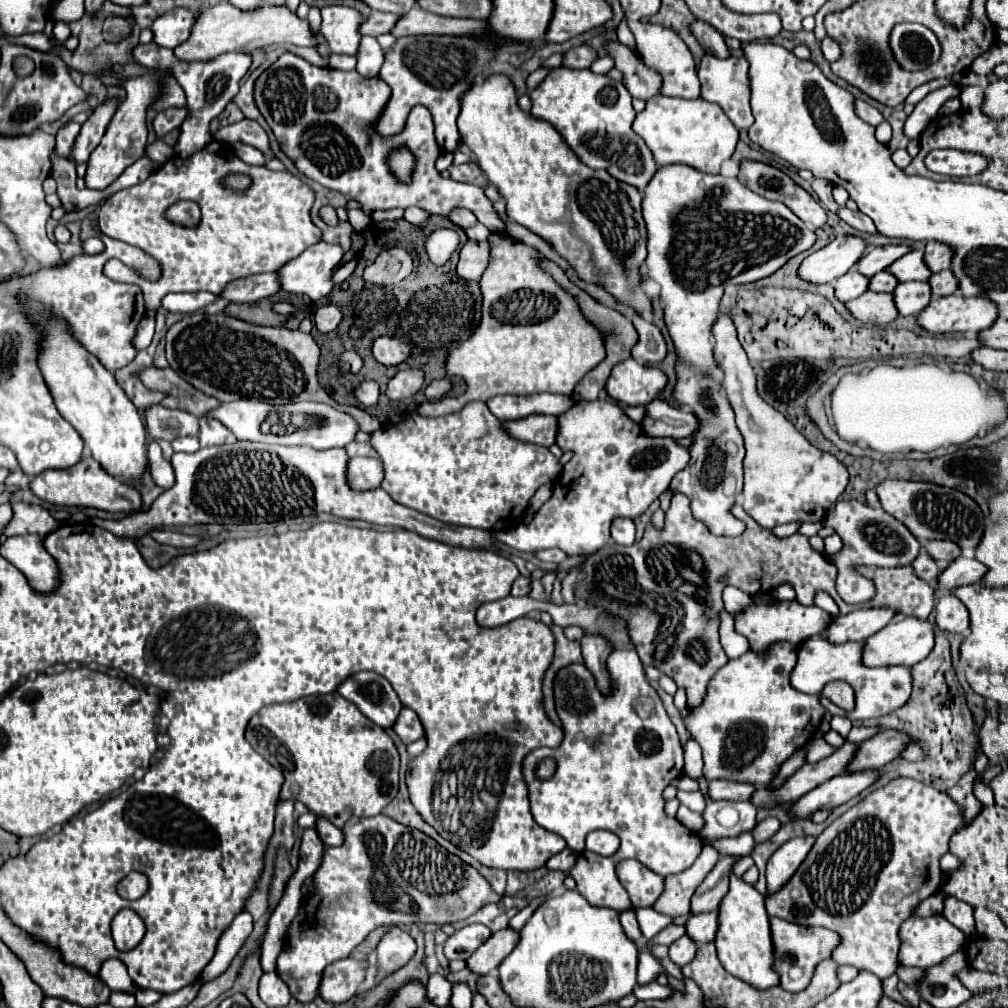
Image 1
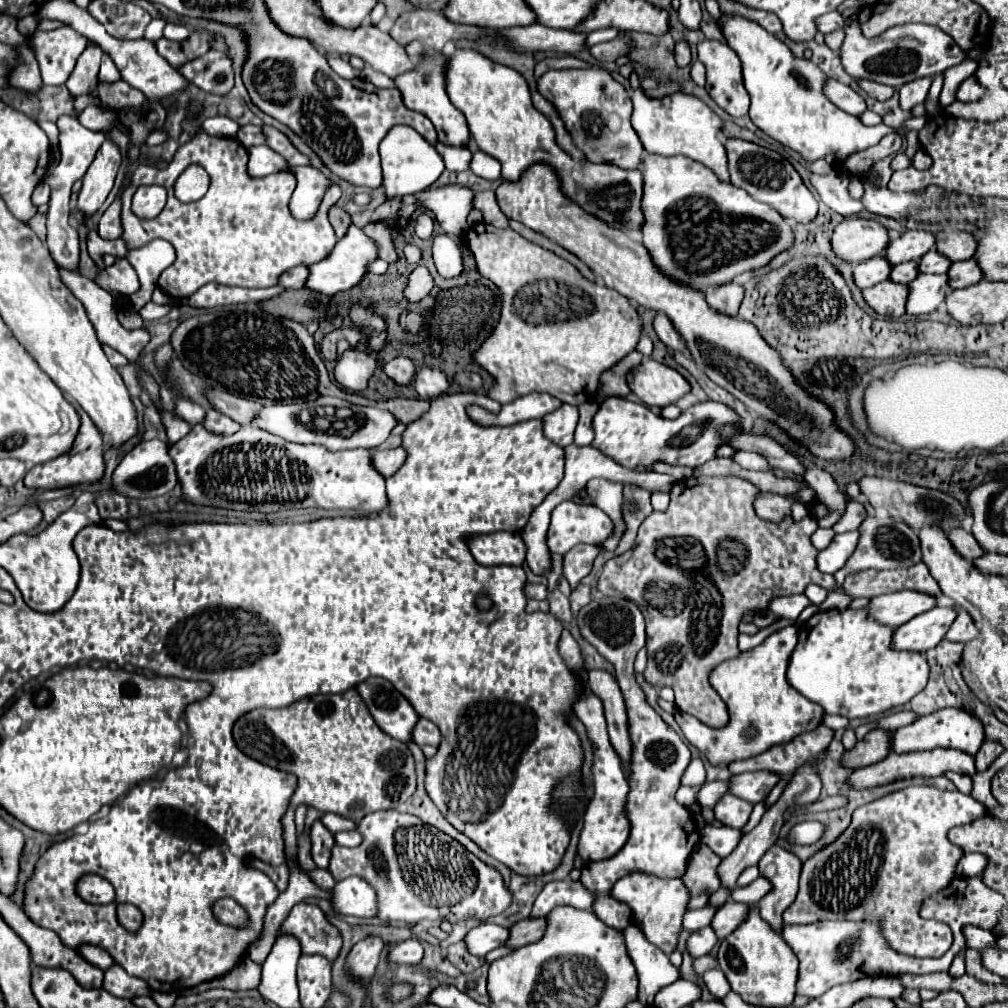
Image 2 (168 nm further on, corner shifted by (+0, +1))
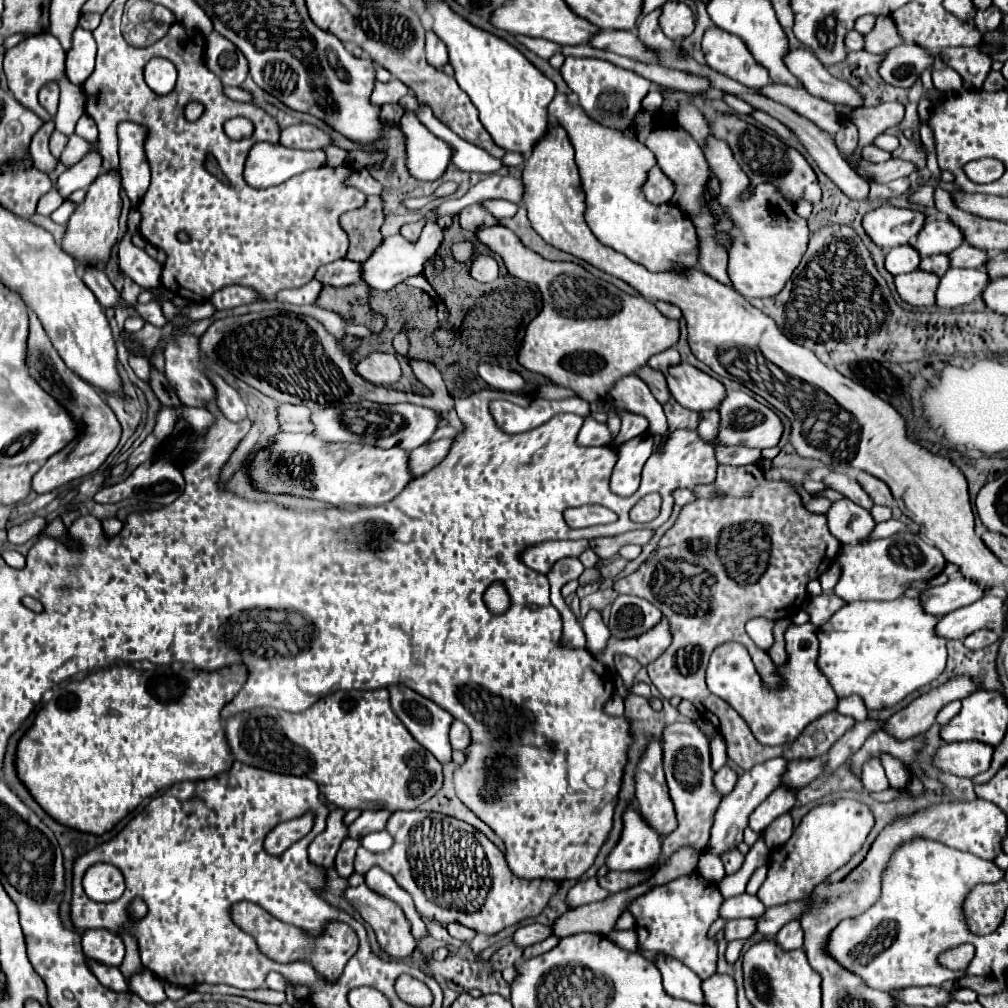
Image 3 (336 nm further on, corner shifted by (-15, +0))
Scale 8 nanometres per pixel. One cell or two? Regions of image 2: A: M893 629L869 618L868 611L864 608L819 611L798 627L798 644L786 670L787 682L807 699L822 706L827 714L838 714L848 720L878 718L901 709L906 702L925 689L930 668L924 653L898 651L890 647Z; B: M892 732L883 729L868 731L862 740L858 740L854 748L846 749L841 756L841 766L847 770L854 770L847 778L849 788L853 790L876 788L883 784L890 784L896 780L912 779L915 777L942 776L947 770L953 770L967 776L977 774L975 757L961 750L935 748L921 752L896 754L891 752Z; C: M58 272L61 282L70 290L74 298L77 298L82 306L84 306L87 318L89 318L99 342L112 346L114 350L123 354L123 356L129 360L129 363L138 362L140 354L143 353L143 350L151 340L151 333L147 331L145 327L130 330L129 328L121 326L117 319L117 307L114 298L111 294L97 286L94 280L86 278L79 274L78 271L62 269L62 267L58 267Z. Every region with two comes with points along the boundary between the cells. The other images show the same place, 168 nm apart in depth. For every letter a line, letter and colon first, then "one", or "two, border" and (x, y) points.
A: one
B: two, border (891, 752), (879, 761), (857, 767), (854, 770)
C: one

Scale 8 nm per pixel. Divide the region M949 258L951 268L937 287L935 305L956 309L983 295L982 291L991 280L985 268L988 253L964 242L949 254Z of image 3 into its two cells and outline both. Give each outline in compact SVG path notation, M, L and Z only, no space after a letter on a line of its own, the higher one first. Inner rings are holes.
M964 242L949 254L949 258L951 268L985 268L988 253Z
M950 268L937 287L935 305L946 309L968 305L983 295L990 280L986 268Z

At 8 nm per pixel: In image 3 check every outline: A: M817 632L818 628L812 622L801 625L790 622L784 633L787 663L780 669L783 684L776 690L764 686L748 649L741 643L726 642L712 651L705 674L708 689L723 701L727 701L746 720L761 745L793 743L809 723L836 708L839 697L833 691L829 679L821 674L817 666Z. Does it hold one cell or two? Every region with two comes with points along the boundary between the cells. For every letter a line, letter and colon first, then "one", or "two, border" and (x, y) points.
A: one

